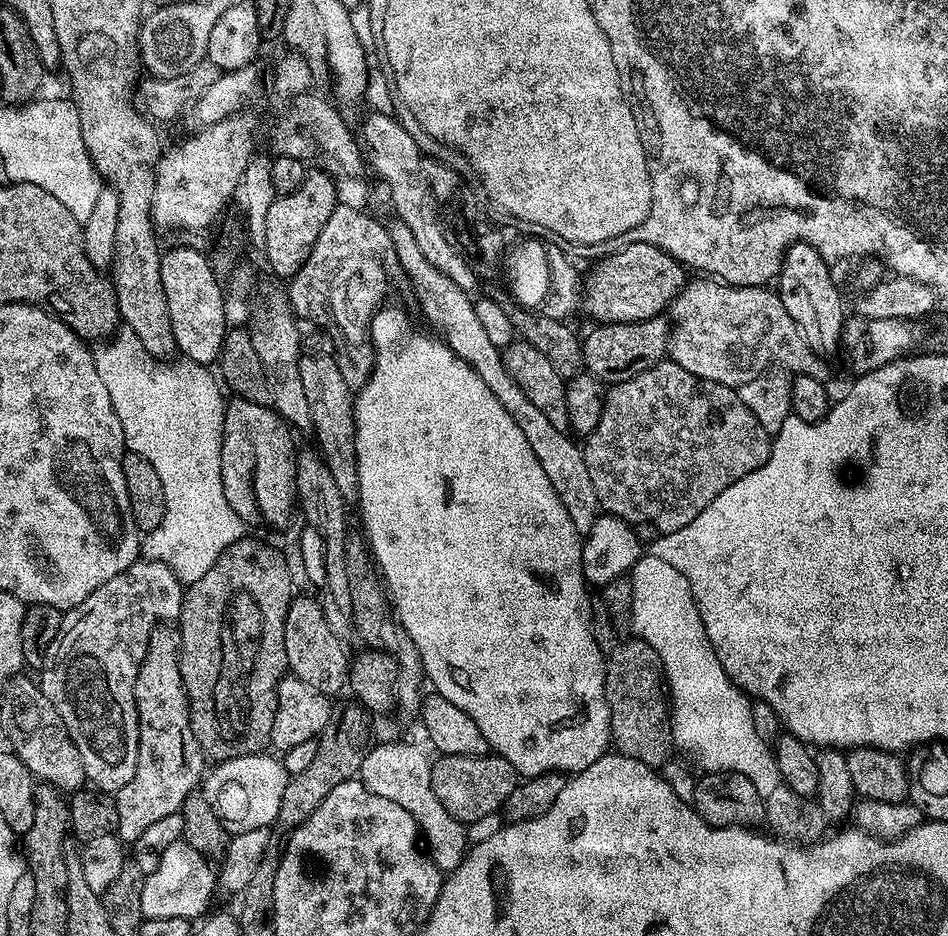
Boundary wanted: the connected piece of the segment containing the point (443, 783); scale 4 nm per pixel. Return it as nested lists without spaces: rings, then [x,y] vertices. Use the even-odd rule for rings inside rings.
[[[489,754],[486,756],[476,755],[439,755],[432,763],[431,786],[434,794],[442,806],[446,807],[447,813],[455,820],[463,824],[477,821],[478,818],[495,815],[504,805],[505,798],[510,796],[514,786],[518,783],[518,773],[514,770],[506,758]]]

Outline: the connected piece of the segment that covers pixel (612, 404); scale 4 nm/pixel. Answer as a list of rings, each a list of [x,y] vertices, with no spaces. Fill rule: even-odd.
[[[665,358],[650,370],[642,370],[642,374],[634,374],[634,378],[605,391],[602,418],[583,441],[582,451],[590,482],[594,482],[596,497],[605,513],[632,526],[649,524],[660,534],[667,534],[682,532],[726,486],[761,468],[772,453],[772,442],[762,422],[746,410],[737,389],[698,378]]]

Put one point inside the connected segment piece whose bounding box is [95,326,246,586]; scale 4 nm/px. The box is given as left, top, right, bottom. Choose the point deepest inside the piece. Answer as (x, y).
(172, 414)

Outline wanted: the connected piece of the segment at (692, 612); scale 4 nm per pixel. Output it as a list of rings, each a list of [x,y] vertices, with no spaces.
[[[644,554],[633,565],[630,571],[632,589],[634,590],[634,610],[632,611],[632,632],[641,640],[645,640],[655,650],[660,659],[662,680],[666,685],[666,695],[670,701],[672,717],[672,742],[677,749],[685,752],[685,757],[693,756],[704,767],[705,773],[737,772],[750,782],[754,782],[760,796],[769,796],[778,790],[782,783],[778,774],[776,757],[769,741],[758,738],[758,730],[754,730],[754,714],[752,700],[722,670],[722,662],[718,662],[718,654],[714,654],[714,646],[706,634],[706,626],[702,626],[702,614],[698,614],[698,606],[694,602],[694,594],[686,582],[684,573],[676,566],[662,562],[657,554]]]

